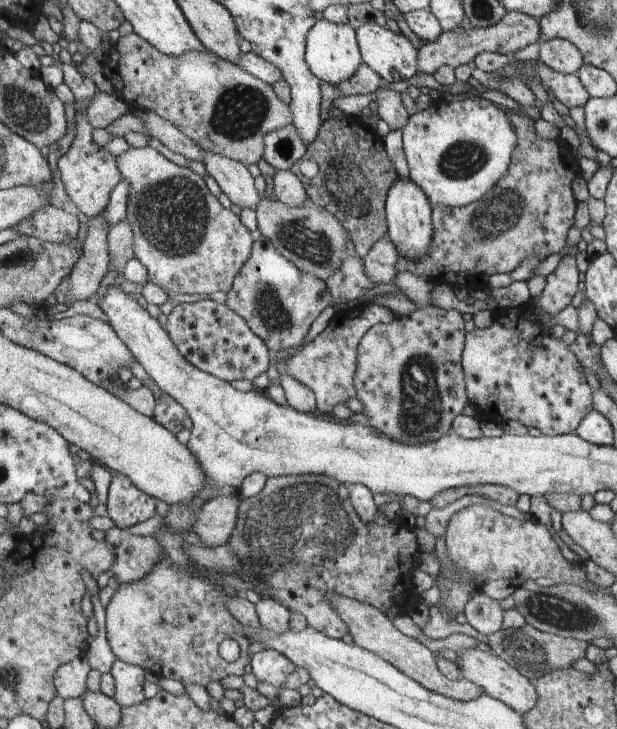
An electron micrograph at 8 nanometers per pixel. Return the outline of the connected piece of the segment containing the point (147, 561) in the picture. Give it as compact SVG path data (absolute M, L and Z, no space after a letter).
M116 526L106 531L106 543L115 554L110 575L120 585L139 582L164 558L156 538L130 534Z

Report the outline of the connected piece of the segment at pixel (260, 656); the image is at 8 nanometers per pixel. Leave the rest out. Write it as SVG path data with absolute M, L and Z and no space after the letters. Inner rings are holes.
M264 649L254 654L251 665L250 672L258 681L267 682L279 689L297 667L287 656L284 656L284 653L275 649Z

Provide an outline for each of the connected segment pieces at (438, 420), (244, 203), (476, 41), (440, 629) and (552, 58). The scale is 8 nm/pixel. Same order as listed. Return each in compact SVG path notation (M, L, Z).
M428 305L425 307L416 307L415 310L408 315L396 315L389 323L377 324L372 327L367 334L363 336L359 344L357 370L354 380L357 392L356 397L362 402L364 408L363 414L367 416L368 424L378 430L378 432L389 436L393 441L398 441L405 445L430 444L447 435L448 430L454 427L456 416L464 412L464 408L468 408L468 405L471 404L468 398L467 372L464 372L463 365L463 354L467 346L467 334L468 320L464 320L464 312L460 312L460 309L452 310Z
M204 151L201 162L207 173L216 180L221 192L224 192L233 204L242 209L248 207L255 210L262 196L256 190L255 178L244 163L212 151Z
M507 11L507 13L492 26L476 28L465 25L451 31L444 31L437 41L423 43L419 48L418 65L419 72L434 74L444 65L455 69L461 64L472 62L482 52L500 52L500 54L511 55L516 50L523 50L526 46L540 42L541 30L539 19L529 14L518 11Z
M430 605L429 615L430 620L422 627L422 633L430 638L443 639L454 633L462 633L486 644L489 641L487 636L480 634L475 628L472 628L468 622L464 624L459 624L455 620L448 622L448 620L442 616L437 605Z
M555 38L540 45L540 61L558 72L578 74L584 63L583 56L569 40Z

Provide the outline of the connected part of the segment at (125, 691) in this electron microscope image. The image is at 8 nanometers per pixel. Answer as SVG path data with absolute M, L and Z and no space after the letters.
M116 659L111 667L111 673L115 680L114 698L119 701L122 708L140 704L145 699L142 686L146 674L140 665Z

